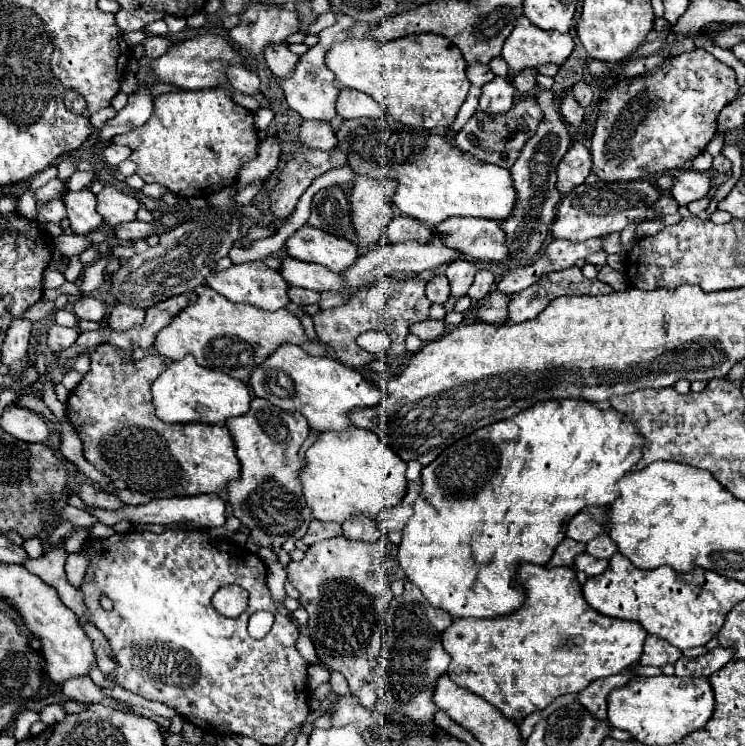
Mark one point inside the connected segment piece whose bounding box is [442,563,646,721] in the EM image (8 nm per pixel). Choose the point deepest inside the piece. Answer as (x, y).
(554, 643)

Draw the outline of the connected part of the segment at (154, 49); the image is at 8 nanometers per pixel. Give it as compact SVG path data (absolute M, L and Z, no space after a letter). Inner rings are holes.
M154 35L154 37L146 39L142 45L144 45L144 51L146 51L146 57L156 59L156 57L160 57L168 51L168 45L172 45L172 39L162 37L162 35Z

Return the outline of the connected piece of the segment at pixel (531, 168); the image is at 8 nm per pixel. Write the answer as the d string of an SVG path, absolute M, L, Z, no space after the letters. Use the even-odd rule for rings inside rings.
M552 103L542 105L544 119L538 125L538 131L534 137L524 145L520 157L512 165L512 181L516 189L516 205L510 217L500 221L500 229L506 235L506 245L508 245L508 257L512 261L530 261L544 245L544 239L548 235L548 229L554 221L554 213L558 207L558 201L562 195L556 189L556 167L564 153L570 147L570 133L568 127L564 125L562 117L556 113Z

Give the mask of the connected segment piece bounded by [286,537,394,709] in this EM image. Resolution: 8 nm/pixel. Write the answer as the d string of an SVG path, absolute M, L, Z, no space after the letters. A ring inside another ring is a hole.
M334 537L328 541L320 541L308 547L306 557L298 563L290 563L286 567L288 581L294 585L296 591L300 591L300 607L308 613L308 635L316 647L318 663L326 665L328 671L342 673L348 681L350 695L362 705L362 707L374 707L376 705L376 687L374 687L374 669L376 659L380 653L380 641L382 641L382 619L386 609L390 607L390 601L394 599L388 577L382 569L382 545L380 543L362 543L362 541L350 541L346 537Z

